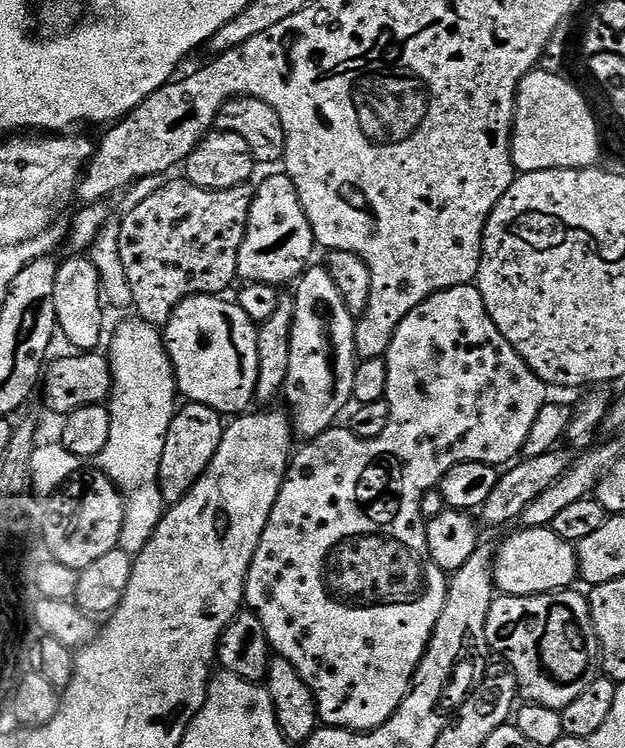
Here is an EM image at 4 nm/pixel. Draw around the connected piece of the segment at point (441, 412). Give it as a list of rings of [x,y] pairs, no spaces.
[[[475,283],[447,288],[445,292],[435,292],[430,299],[424,300],[417,308],[410,310],[410,314],[406,314],[406,318],[402,318],[402,322],[396,328],[386,359],[388,377],[384,399],[390,406],[390,422],[386,430],[382,430],[378,438],[363,440],[343,427],[333,426],[316,439],[307,441],[303,445],[305,448],[301,452],[299,449],[291,457],[288,475],[280,487],[280,493],[274,502],[274,510],[266,522],[266,530],[262,530],[258,550],[254,550],[248,576],[244,579],[244,598],[247,607],[255,612],[262,622],[273,653],[281,660],[288,660],[290,666],[298,670],[302,682],[310,686],[316,699],[316,709],[320,711],[321,721],[329,728],[349,728],[351,732],[372,732],[376,728],[381,728],[396,713],[398,706],[402,706],[412,687],[412,675],[415,674],[416,667],[420,665],[420,659],[428,648],[432,631],[446,602],[449,577],[430,558],[424,529],[426,521],[420,509],[422,498],[439,485],[440,479],[455,464],[482,462],[501,466],[500,464],[507,465],[515,461],[524,451],[526,434],[530,434],[530,426],[534,426],[538,410],[542,410],[542,406],[549,399],[549,389],[544,381],[539,380],[528,369],[526,362],[514,350],[514,346],[510,346],[510,342],[506,342],[498,326],[494,326],[482,302],[480,289]]]

